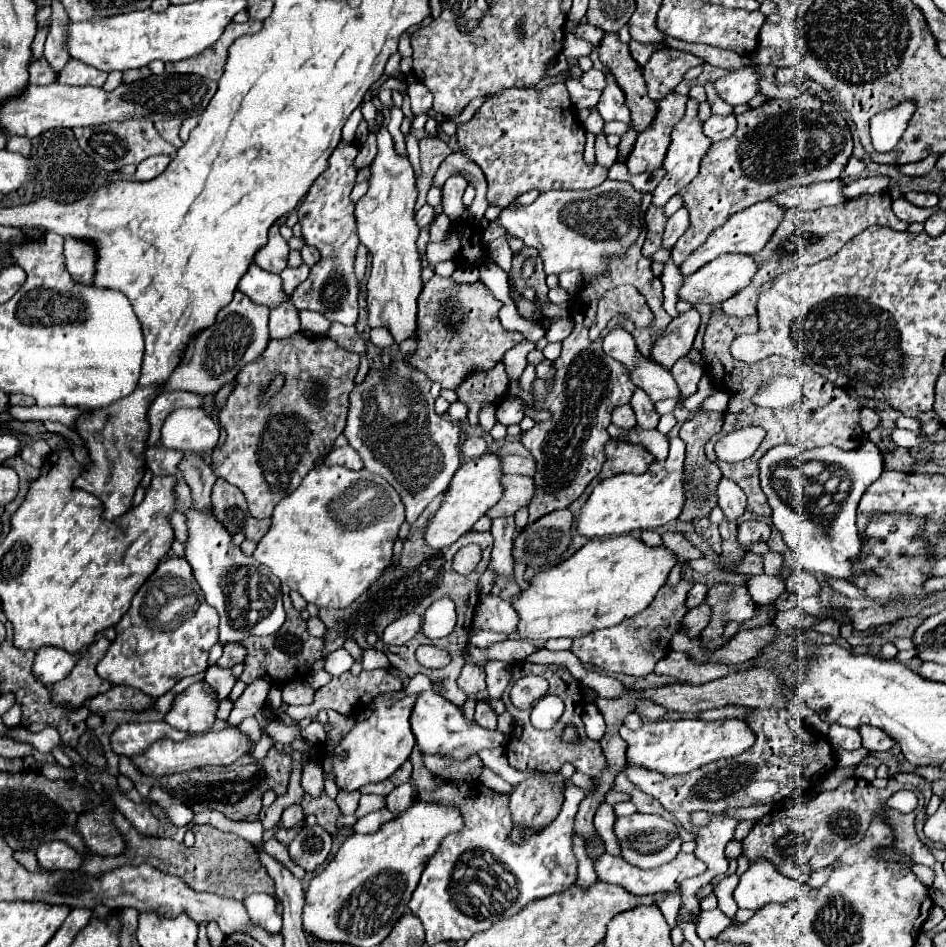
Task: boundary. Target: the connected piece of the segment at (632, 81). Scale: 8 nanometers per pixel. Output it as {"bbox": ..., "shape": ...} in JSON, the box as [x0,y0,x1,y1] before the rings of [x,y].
{"bbox":[597,33,657,131],"shape":[[[605,33],[597,51],[599,59],[607,65],[609,71],[615,73],[619,87],[625,91],[635,131],[645,131],[657,115],[657,103],[647,97],[647,83],[641,73],[641,65],[631,57],[629,45],[623,43],[617,33]]]}

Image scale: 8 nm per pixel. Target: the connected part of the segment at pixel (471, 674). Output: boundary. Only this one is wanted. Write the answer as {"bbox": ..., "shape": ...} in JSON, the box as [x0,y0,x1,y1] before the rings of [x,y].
{"bbox":[457,662,486,695],"shape":[[[466,662],[457,679],[457,685],[466,695],[476,695],[486,691],[486,674],[482,667]]]}

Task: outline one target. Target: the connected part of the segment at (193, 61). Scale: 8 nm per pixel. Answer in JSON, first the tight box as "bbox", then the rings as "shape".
{"bbox":[165,19,261,81],"shape":[[[249,19],[247,23],[229,23],[225,33],[213,47],[209,47],[197,57],[165,63],[165,71],[167,73],[195,73],[195,75],[203,75],[207,79],[219,81],[223,75],[225,59],[227,59],[227,49],[233,45],[233,41],[241,35],[257,33],[259,29],[261,29],[261,21],[255,21],[255,19]]]}

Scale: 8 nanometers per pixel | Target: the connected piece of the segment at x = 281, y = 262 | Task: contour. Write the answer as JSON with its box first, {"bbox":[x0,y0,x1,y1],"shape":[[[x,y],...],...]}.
{"bbox":[254,219,289,273],"shape":[[[280,219],[269,229],[269,241],[255,253],[254,260],[261,269],[269,273],[281,273],[287,267],[289,247],[279,233]]]}

